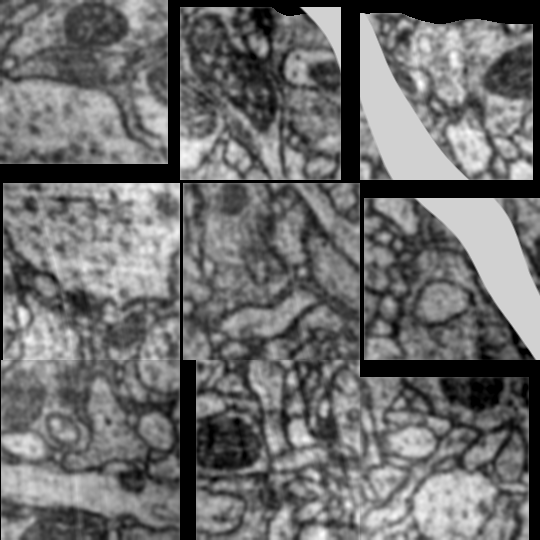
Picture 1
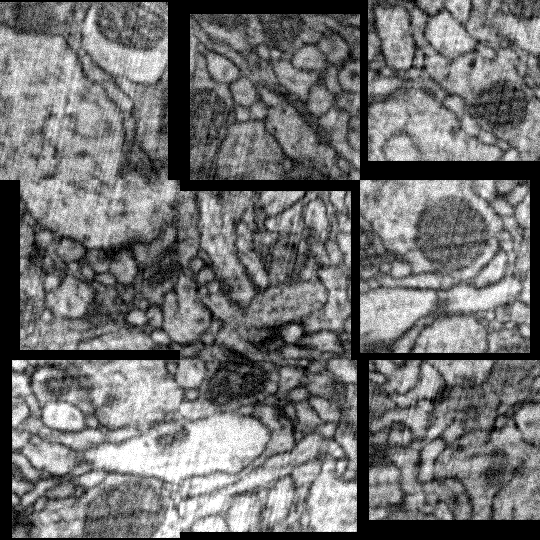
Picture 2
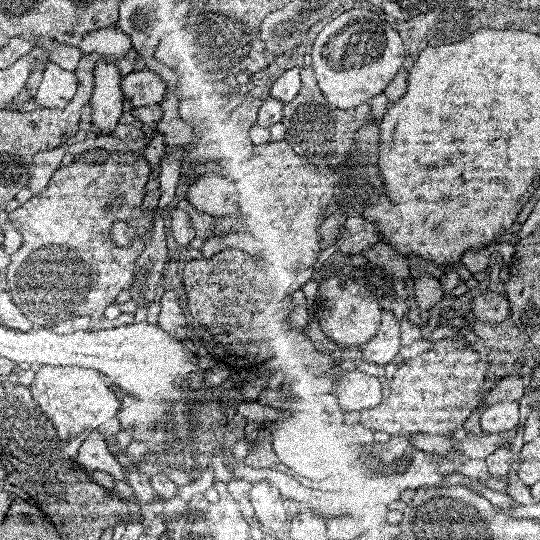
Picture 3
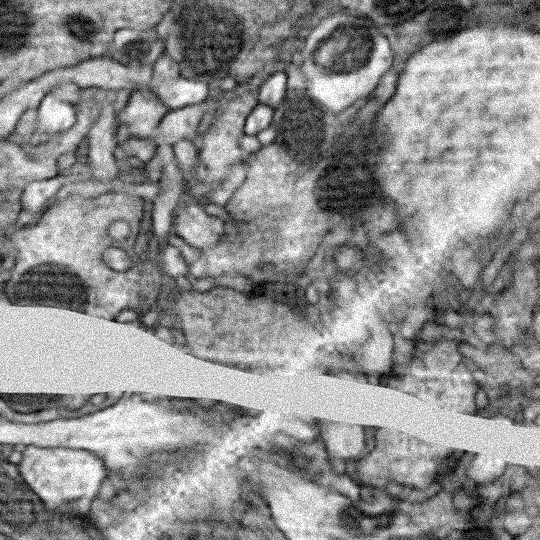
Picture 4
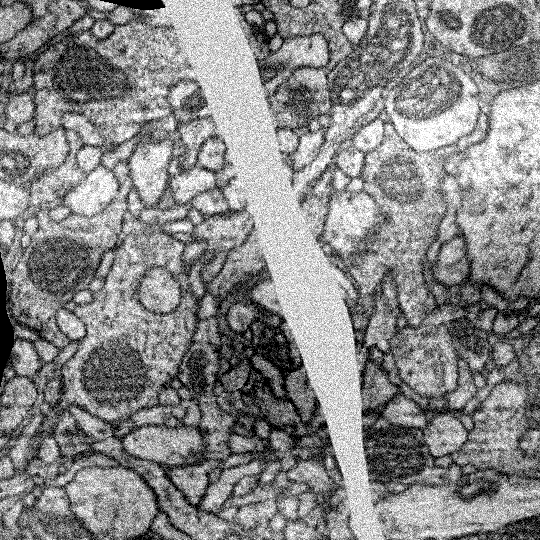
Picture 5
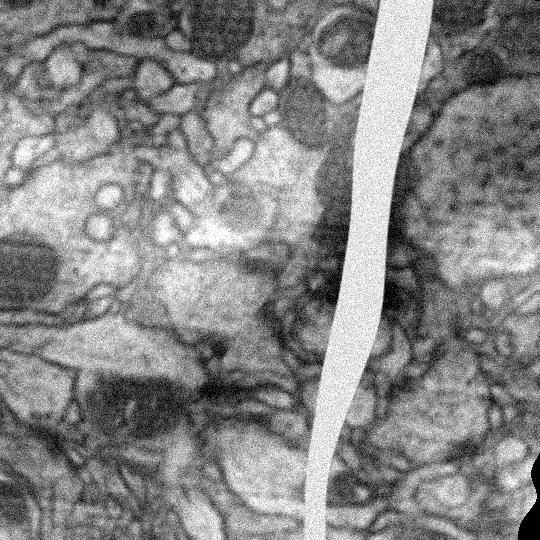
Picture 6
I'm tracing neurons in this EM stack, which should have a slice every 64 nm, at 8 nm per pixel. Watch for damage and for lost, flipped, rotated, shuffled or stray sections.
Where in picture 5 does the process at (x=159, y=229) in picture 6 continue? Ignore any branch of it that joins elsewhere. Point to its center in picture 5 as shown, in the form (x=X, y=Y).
(x=240, y=315)

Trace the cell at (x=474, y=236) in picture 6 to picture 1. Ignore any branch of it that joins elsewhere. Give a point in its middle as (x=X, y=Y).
(x=82, y=206)

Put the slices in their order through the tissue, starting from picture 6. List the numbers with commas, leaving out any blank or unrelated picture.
6, 4, 3, 2, 5, 1

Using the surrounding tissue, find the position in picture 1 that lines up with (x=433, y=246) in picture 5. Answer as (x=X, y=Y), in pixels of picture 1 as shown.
(x=200, y=260)

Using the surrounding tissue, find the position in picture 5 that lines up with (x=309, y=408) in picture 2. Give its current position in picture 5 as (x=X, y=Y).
(x=304, y=499)

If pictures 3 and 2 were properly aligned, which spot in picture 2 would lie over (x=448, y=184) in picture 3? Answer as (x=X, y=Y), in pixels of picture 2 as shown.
(x=60, y=179)

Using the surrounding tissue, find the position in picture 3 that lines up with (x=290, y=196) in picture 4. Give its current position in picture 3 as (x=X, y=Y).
(x=303, y=187)

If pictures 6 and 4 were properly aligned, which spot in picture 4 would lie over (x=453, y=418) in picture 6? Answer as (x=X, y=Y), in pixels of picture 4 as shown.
(x=441, y=401)

